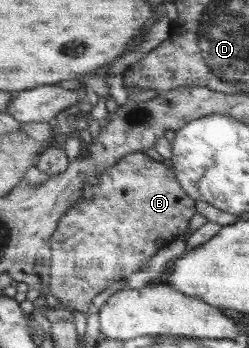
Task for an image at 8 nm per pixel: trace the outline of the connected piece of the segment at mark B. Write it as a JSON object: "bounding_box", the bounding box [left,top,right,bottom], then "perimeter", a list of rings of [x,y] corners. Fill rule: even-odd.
{"bounding_box":[46,151,196,324],"perimeter":[[[144,151],[132,152],[110,168],[100,170],[95,191],[92,199],[82,197],[70,207],[50,238],[52,282],[49,288],[52,295],[60,301],[54,309],[48,309],[46,318],[52,324],[58,319],[69,319],[74,322],[71,310],[83,312],[88,318],[88,311],[92,309],[92,299],[98,293],[108,289],[113,282],[144,269],[148,259],[152,259],[160,249],[170,245],[176,239],[176,235],[184,233],[188,229],[190,219],[196,215],[194,199],[176,181],[176,175],[168,167],[164,167],[162,162],[154,161]]]}

